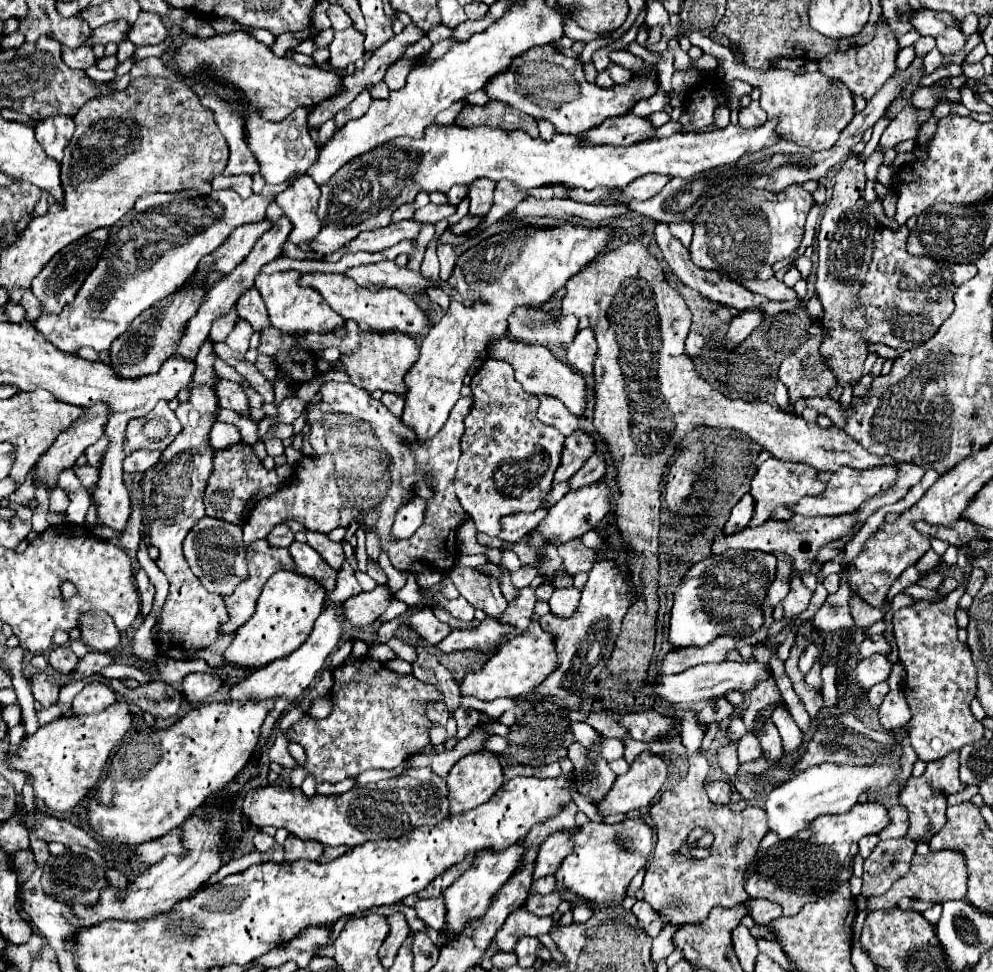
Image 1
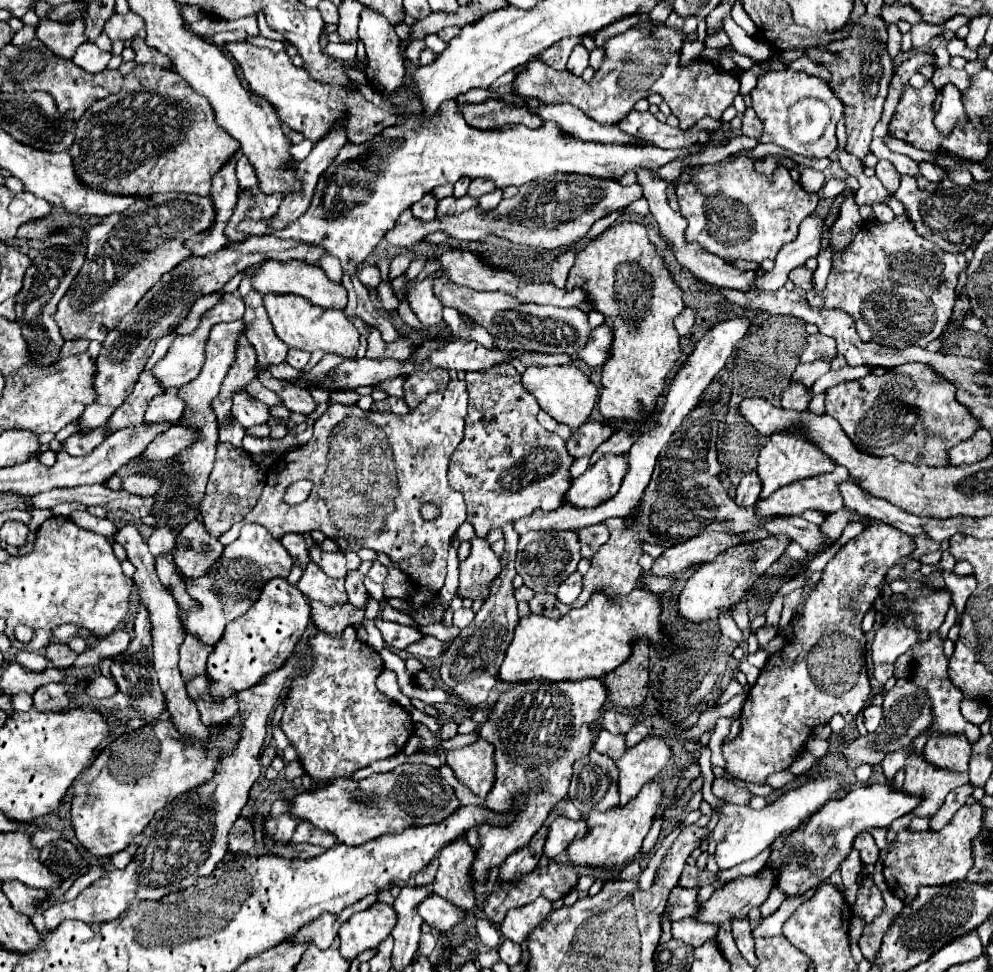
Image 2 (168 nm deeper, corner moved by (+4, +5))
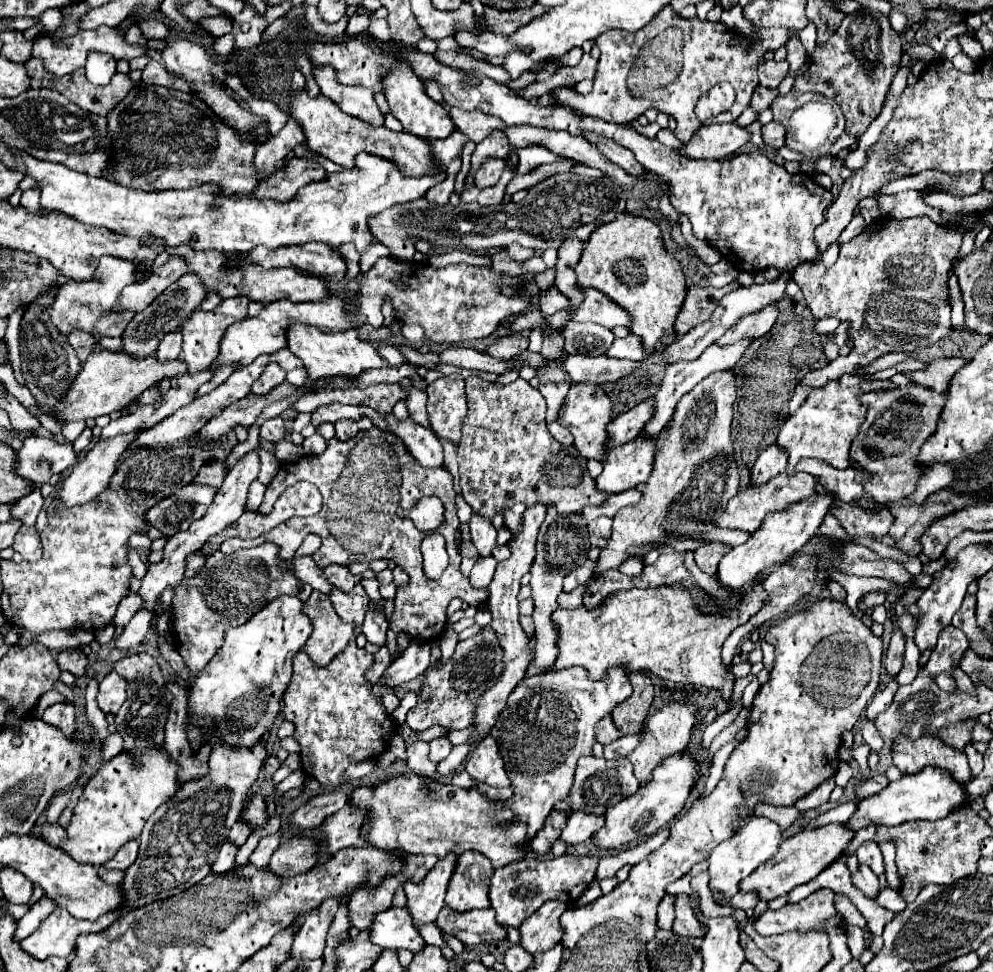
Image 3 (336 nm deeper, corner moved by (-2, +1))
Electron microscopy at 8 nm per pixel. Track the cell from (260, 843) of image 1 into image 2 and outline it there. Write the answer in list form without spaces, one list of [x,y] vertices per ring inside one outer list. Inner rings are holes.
[[[238,818],[232,826],[230,838],[228,838],[228,850],[234,854],[248,854],[254,848],[254,828],[248,818]]]

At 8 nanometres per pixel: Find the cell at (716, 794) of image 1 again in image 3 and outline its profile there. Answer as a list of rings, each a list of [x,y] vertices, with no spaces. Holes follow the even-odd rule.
[[[758,804],[756,806],[756,816],[764,816],[768,820],[774,820],[782,830],[790,828],[794,822],[800,820],[800,812],[794,806],[778,808],[778,806],[770,806],[770,804]]]

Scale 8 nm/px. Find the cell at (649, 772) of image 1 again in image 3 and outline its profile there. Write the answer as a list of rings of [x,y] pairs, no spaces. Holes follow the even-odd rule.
[[[668,704],[662,706],[658,712],[654,712],[648,722],[642,728],[642,738],[640,744],[628,754],[628,760],[634,764],[634,776],[640,780],[640,784],[646,784],[652,778],[652,770],[668,756],[672,754],[680,754],[688,740],[690,740],[690,732],[692,726],[696,722],[696,706],[692,704]]]

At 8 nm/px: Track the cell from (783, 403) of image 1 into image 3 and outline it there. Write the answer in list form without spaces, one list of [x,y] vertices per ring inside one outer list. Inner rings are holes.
[[[920,216],[920,218],[908,218],[908,220],[894,220],[894,218],[880,218],[880,220],[876,220],[876,222],[872,222],[872,224],[868,224],[868,226],[866,226],[866,228],[864,228],[864,232],[862,232],[862,234],[858,234],[858,236],[856,236],[856,238],[852,238],[852,240],[850,240],[850,242],[844,242],[844,244],[840,244],[840,254],[838,254],[838,260],[836,260],[836,262],[834,262],[834,264],[832,264],[832,266],[828,266],[828,268],[826,268],[826,266],[824,266],[824,264],[822,264],[822,262],[810,262],[810,264],[800,264],[800,266],[798,266],[798,268],[796,268],[796,274],[792,274],[792,278],[794,278],[794,280],[796,280],[796,284],[798,284],[798,286],[800,286],[800,290],[802,290],[802,294],[804,294],[804,298],[806,298],[806,302],[808,302],[808,308],[810,308],[810,312],[812,312],[812,316],[814,316],[814,318],[816,318],[816,320],[820,320],[820,319],[823,319],[823,318],[828,318],[828,317],[832,317],[832,318],[838,318],[838,320],[850,320],[850,324],[852,324],[852,328],[850,328],[850,330],[852,330],[852,336],[854,336],[854,348],[852,348],[852,352],[850,352],[850,354],[848,354],[848,356],[846,356],[846,358],[836,358],[836,360],[832,360],[832,362],[830,362],[830,364],[828,364],[828,366],[826,366],[826,368],[822,368],[822,370],[814,370],[814,372],[808,372],[808,374],[806,374],[806,376],[804,376],[804,378],[802,378],[802,380],[800,380],[800,384],[798,384],[798,386],[796,386],[796,392],[794,392],[794,396],[792,396],[792,398],[791,398],[791,399],[790,399],[790,401],[789,401],[789,409],[790,409],[790,412],[794,412],[794,410],[796,410],[796,408],[798,408],[798,406],[800,406],[800,404],[802,404],[802,402],[804,402],[804,400],[806,400],[806,394],[808,394],[808,392],[810,392],[810,390],[814,390],[814,388],[820,388],[820,386],[822,386],[822,384],[826,384],[826,382],[830,382],[830,380],[836,380],[836,378],[840,378],[840,376],[842,376],[842,374],[844,374],[844,372],[854,372],[854,370],[856,370],[856,368],[860,368],[860,366],[866,366],[866,364],[870,364],[870,362],[872,362],[872,360],[876,360],[876,358],[878,358],[878,356],[884,356],[884,354],[888,354],[888,352],[908,352],[908,350],[912,350],[912,348],[908,348],[908,346],[910,346],[910,344],[918,344],[918,342],[922,342],[922,340],[924,340],[924,342],[922,342],[922,344],[928,344],[928,348],[930,348],[930,346],[934,346],[934,344],[936,344],[936,342],[938,342],[938,340],[942,340],[942,338],[946,338],[946,336],[950,336],[950,334],[952,334],[952,332],[954,332],[954,330],[952,330],[952,324],[950,324],[950,306],[948,306],[948,302],[946,302],[946,300],[942,300],[942,298],[948,298],[948,272],[950,272],[950,268],[952,268],[952,262],[954,262],[954,260],[956,260],[956,256],[958,256],[958,250],[960,250],[960,242],[962,242],[962,234],[960,234],[960,232],[956,232],[956,230],[946,230],[946,228],[942,228],[942,226],[938,226],[938,224],[934,224],[934,222],[932,222],[932,220],[930,220],[930,218],[928,218],[928,216]],[[902,306],[910,306],[910,316],[912,316],[912,318],[914,318],[914,320],[916,320],[916,322],[914,322],[914,320],[908,320],[908,318],[906,318],[906,314],[902,314],[902,312],[904,312],[904,308],[902,308]],[[912,328],[916,328],[916,332],[922,332],[922,336],[924,336],[924,338],[922,338],[922,340],[920,340],[920,336],[918,336],[918,340],[916,340],[916,342],[914,342],[914,338],[912,338],[912,336],[910,336],[910,334],[912,334]]]

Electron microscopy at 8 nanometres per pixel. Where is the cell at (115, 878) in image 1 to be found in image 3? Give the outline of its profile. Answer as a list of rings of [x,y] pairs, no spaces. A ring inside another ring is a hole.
[[[40,898],[24,916],[22,916],[22,920],[18,920],[18,924],[16,924],[16,934],[14,934],[14,938],[16,938],[16,942],[20,942],[22,938],[26,938],[26,936],[30,936],[36,928],[38,928],[38,924],[52,912],[56,908],[56,904],[50,900],[50,898]]]

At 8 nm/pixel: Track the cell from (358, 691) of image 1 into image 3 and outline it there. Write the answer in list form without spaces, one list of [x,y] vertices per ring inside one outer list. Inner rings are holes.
[[[354,640],[326,668],[316,668],[304,650],[294,656],[294,674],[284,692],[284,716],[296,726],[292,736],[302,748],[302,770],[306,776],[316,778],[324,790],[344,786],[342,772],[348,764],[382,752],[396,730],[381,697],[374,696],[370,684],[364,680],[364,672],[372,662],[374,656],[356,648]]]

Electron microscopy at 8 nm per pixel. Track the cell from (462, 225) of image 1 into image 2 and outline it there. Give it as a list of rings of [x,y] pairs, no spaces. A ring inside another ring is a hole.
[[[496,188],[494,192],[490,192],[478,200],[478,208],[480,208],[480,212],[490,212],[500,204],[500,200],[502,200],[502,190]]]

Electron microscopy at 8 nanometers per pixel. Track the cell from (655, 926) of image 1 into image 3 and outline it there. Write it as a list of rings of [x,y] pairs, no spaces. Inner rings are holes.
[[[738,892],[736,896],[732,896],[728,902],[724,902],[724,906],[732,906],[732,908],[742,908],[742,910],[748,910],[748,908],[754,908],[758,904],[758,896],[750,894],[750,892]]]

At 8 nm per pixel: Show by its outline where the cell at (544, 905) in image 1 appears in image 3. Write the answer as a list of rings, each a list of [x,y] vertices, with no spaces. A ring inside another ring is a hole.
[[[564,854],[554,860],[534,860],[526,858],[516,862],[514,870],[512,864],[502,866],[494,870],[494,876],[490,880],[490,902],[496,910],[496,920],[506,926],[518,928],[528,916],[532,916],[544,902],[548,900],[562,900],[570,902],[570,892],[578,892],[578,896],[590,886],[590,882],[596,878],[598,858],[592,856],[572,856]]]

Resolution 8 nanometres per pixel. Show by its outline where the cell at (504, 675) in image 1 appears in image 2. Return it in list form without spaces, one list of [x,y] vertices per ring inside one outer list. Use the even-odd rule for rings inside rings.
[[[640,588],[628,596],[618,596],[612,602],[604,594],[594,594],[584,608],[572,608],[572,612],[556,620],[530,614],[518,622],[498,676],[506,684],[528,680],[560,682],[600,678],[618,668],[630,656],[630,646],[638,638],[648,638],[666,650],[672,648],[662,640],[658,614],[658,600]]]

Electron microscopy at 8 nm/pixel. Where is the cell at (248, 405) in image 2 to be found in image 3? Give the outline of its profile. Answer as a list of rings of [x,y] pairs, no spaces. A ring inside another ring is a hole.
[[[278,416],[278,418],[272,418],[272,420],[266,420],[264,426],[260,428],[260,438],[270,442],[270,444],[276,444],[280,440],[286,438],[286,426],[284,426],[284,420]]]

